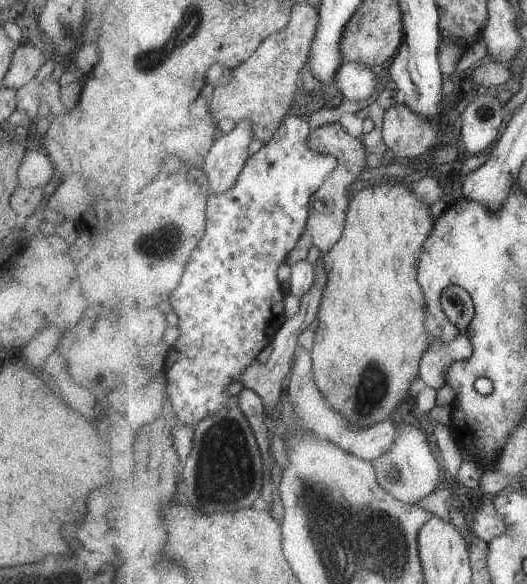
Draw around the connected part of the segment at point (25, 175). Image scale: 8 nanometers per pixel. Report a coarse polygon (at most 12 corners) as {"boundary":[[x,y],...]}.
{"boundary":[[25,150],[18,187],[40,188],[56,178],[43,151]]}

